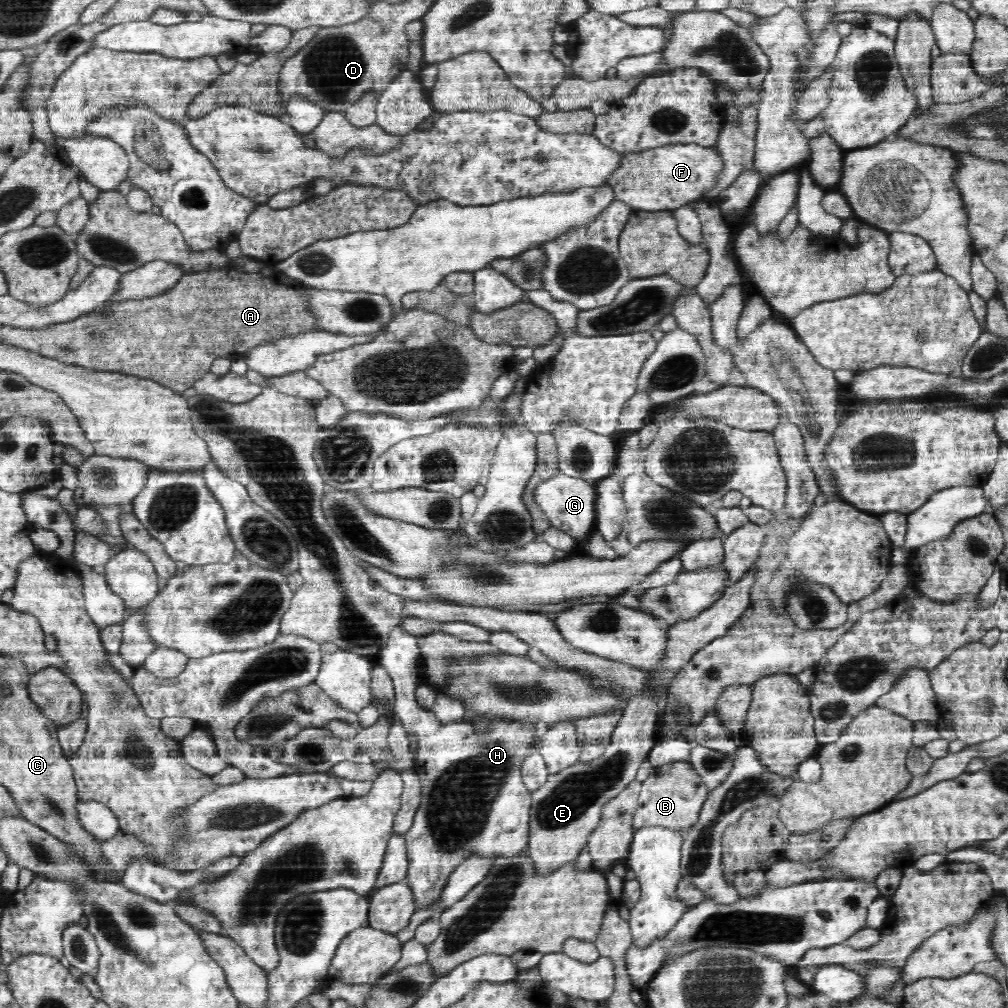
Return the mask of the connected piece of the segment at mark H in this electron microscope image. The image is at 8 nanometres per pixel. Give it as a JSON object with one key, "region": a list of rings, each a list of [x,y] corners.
{"region":[[[399,625],[390,632],[390,636],[388,636],[388,640],[386,644],[379,650],[378,654],[375,657],[376,663],[382,665],[386,671],[388,671],[388,675],[390,675],[390,679],[393,681],[393,690],[395,692],[395,712],[396,719],[399,720],[400,723],[403,724],[403,728],[406,731],[408,736],[414,735],[417,739],[417,746],[414,748],[416,752],[416,761],[415,767],[413,770],[417,770],[420,774],[421,780],[421,801],[420,806],[417,807],[416,816],[414,816],[413,826],[410,828],[405,834],[405,849],[407,850],[408,855],[408,872],[405,880],[409,884],[409,887],[412,889],[413,897],[415,898],[415,903],[417,907],[423,907],[425,904],[432,903],[433,900],[436,900],[437,896],[444,890],[446,883],[448,882],[450,874],[454,872],[454,869],[462,864],[463,860],[470,858],[471,856],[480,856],[480,857],[488,857],[496,855],[518,855],[520,852],[526,852],[529,848],[529,822],[530,822],[530,809],[531,809],[531,791],[526,788],[526,785],[523,783],[521,766],[524,760],[526,760],[526,756],[534,750],[534,746],[540,740],[538,736],[534,735],[533,728],[526,728],[523,723],[516,721],[515,724],[512,725],[496,725],[495,728],[492,728],[490,732],[486,734],[486,736],[474,736],[474,730],[471,725],[466,724],[466,721],[460,720],[459,722],[454,722],[448,725],[444,725],[444,723],[440,723],[436,719],[436,715],[434,712],[429,711],[428,713],[424,713],[424,711],[420,710],[418,706],[418,702],[415,698],[415,691],[419,687],[420,684],[420,675],[419,675],[419,661],[420,661],[420,647],[419,642],[417,641],[417,636],[413,634],[408,634],[403,628],[400,628]]]}

